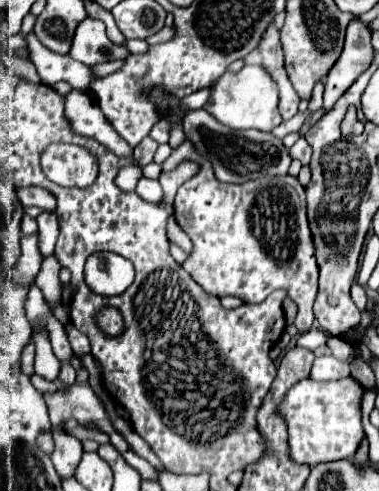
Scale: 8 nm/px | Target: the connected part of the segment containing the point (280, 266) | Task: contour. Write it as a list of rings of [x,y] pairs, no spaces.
[[[189,139],[173,149],[161,167],[175,169],[183,159],[195,159],[201,171],[185,181],[175,197],[175,219],[193,241],[193,251],[181,267],[207,293],[217,297],[237,295],[245,303],[259,303],[273,291],[285,289],[297,305],[295,327],[311,329],[313,303],[319,293],[319,267],[315,261],[315,247],[309,243],[299,247],[299,227],[309,223],[307,211],[295,215],[287,191],[275,187],[273,179],[271,183],[259,181],[259,185],[253,181],[243,185],[219,183],[209,159],[203,159]]]

